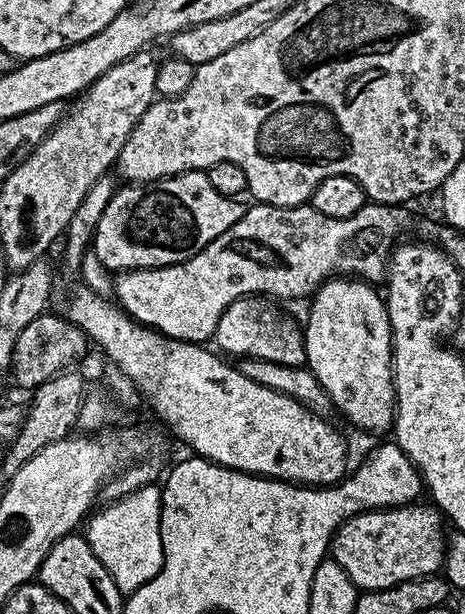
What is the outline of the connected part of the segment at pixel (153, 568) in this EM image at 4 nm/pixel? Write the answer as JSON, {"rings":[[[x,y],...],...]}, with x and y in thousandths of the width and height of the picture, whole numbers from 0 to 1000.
{"rings":[[[327,785],[219,827],[219,834],[202,832],[187,847],[196,896],[265,967],[299,961],[299,954],[344,935],[355,914],[346,875],[346,795]]]}

